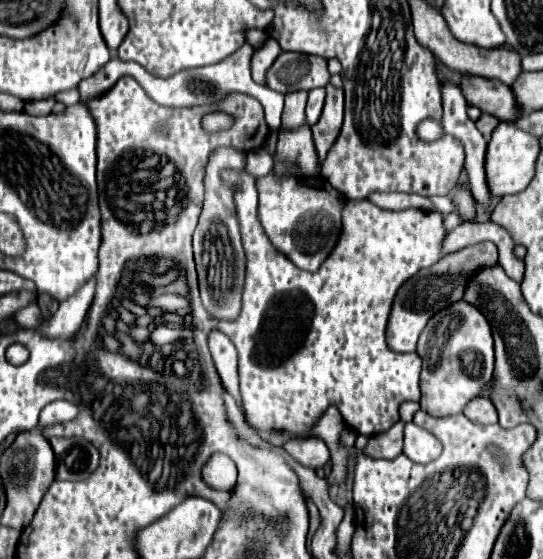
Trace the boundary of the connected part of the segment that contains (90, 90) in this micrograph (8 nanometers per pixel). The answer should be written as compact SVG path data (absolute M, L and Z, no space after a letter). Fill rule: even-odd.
M244 44L238 52L234 52L232 56L228 56L226 60L212 64L212 66L202 66L202 68L190 68L190 70L182 70L176 72L168 78L160 78L150 74L144 66L136 64L136 62L122 62L118 58L110 60L110 64L106 64L102 68L102 72L94 74L94 78L90 80L82 80L82 84L78 86L80 96L84 102L90 102L98 96L102 96L104 92L108 92L114 82L122 76L134 76L138 80L138 84L146 90L146 94L156 100L162 106L204 106L204 104L218 104L222 100L226 100L226 96L230 96L232 92L240 92L240 94L248 94L252 98L256 98L264 109L265 120L271 130L279 130L281 127L281 116L284 108L284 96L280 92L274 92L272 88L266 86L258 86L254 84L252 76L250 76L250 62L252 62L252 54L254 48L250 44Z

